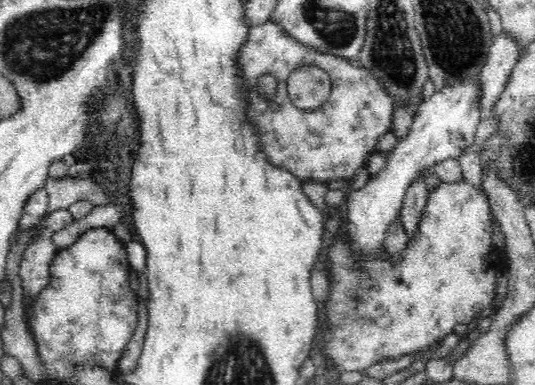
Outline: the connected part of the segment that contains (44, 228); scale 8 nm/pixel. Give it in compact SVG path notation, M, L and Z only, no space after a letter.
M57 208L51 212L45 211L40 222L31 228L34 234L29 239L20 262L25 302L37 298L37 294L49 286L49 264L57 252L53 234L69 226L73 220L73 215L67 208Z

